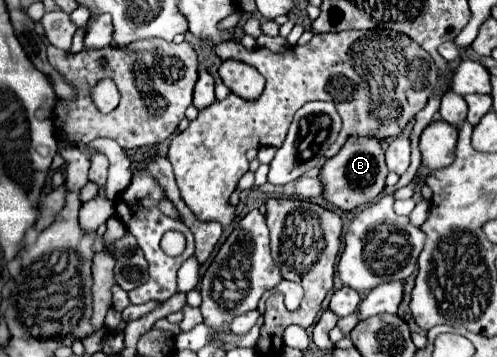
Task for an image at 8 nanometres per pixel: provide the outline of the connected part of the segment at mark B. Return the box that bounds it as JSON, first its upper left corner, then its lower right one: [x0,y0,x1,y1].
[319,136,389,210]

